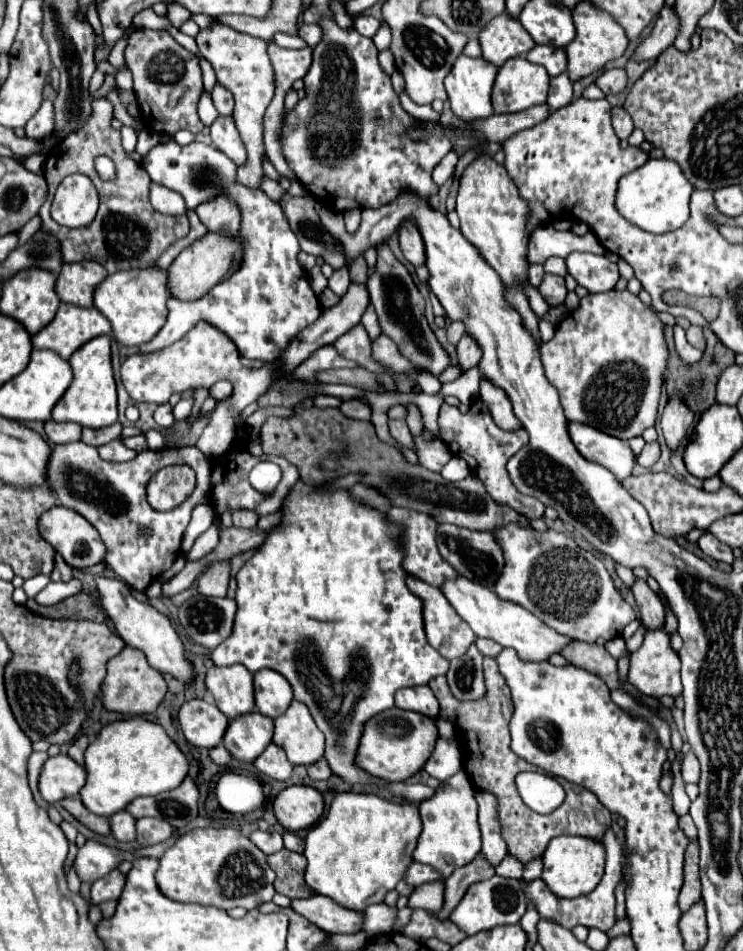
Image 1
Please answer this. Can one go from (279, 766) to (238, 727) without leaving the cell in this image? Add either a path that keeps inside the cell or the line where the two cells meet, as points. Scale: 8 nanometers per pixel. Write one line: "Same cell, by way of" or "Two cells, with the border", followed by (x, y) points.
Two cells, with the border (253, 764), (253, 762), (265, 751), (265, 748), (268, 747), (268, 745), (270, 745), (270, 743), (272, 742)

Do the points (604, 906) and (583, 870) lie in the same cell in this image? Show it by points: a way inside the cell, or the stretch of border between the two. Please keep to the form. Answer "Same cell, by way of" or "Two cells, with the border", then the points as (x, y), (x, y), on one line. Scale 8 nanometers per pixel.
Two cells, with the border (541, 879), (552, 890), (552, 893), (555, 893), (558, 897), (573, 899), (593, 891), (602, 880), (605, 871), (606, 848), (602, 842)

